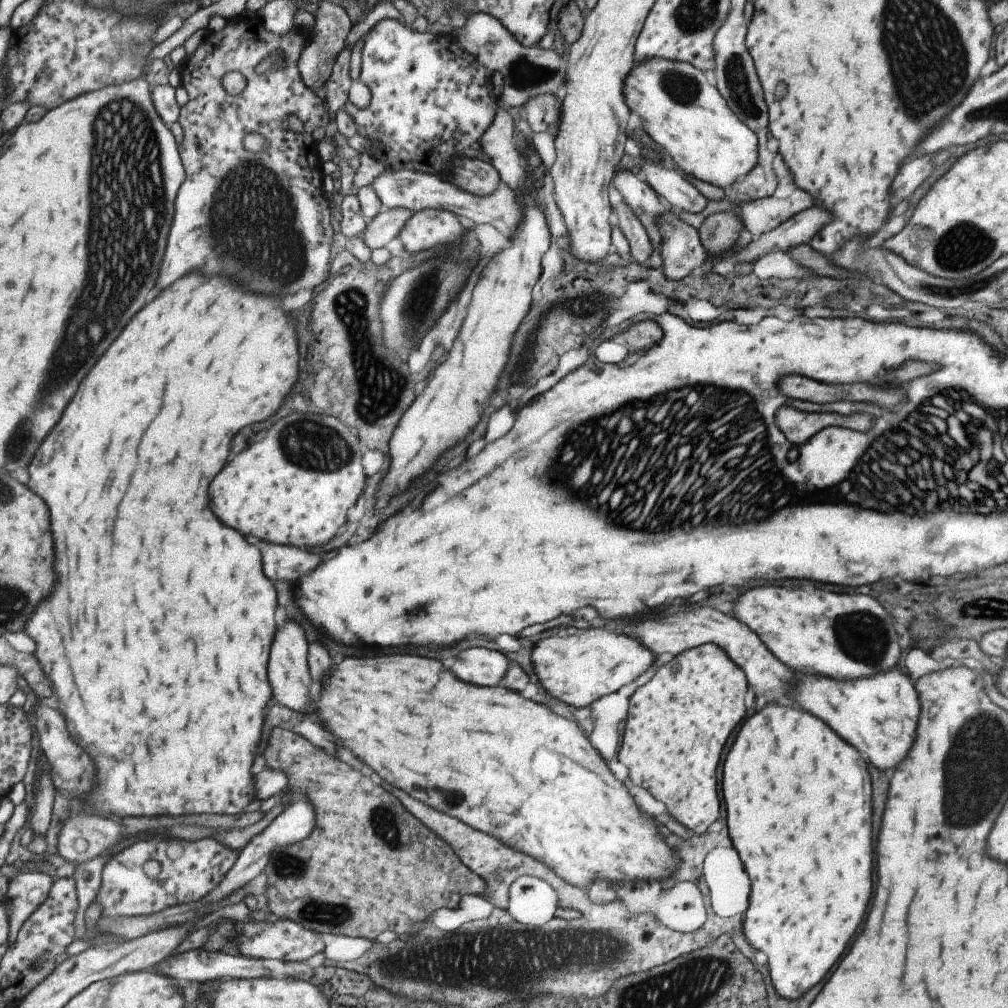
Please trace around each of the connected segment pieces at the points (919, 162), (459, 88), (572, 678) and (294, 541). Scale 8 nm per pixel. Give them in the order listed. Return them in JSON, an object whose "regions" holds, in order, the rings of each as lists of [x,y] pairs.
{"regions":[[[[909,158],[909,162],[901,164],[897,170],[897,176],[893,178],[891,186],[889,186],[889,196],[891,196],[891,204],[905,200],[913,188],[917,184],[921,184],[925,176],[929,176],[931,168],[929,158]]],[[[385,18],[375,23],[365,36],[360,52],[361,63],[358,80],[361,81],[361,84],[364,84],[369,91],[369,104],[365,109],[359,109],[353,106],[353,104],[350,104],[347,100],[343,105],[343,108],[347,111],[347,114],[350,114],[351,118],[353,118],[353,122],[355,122],[357,127],[357,134],[363,136],[365,133],[365,135],[368,135],[369,138],[375,142],[375,150],[373,150],[371,156],[380,161],[387,170],[398,171],[401,168],[423,171],[426,172],[426,174],[431,173],[435,176],[443,175],[443,172],[449,168],[451,157],[463,156],[472,159],[479,157],[479,137],[483,134],[483,131],[489,124],[491,124],[496,113],[496,99],[489,92],[489,88],[485,87],[485,82],[487,82],[491,72],[484,66],[481,66],[472,54],[459,48],[458,44],[455,43],[455,37],[451,34],[437,33],[435,35],[430,35],[427,30],[418,33],[403,24],[400,24],[399,20]]],[[[589,630],[581,636],[549,636],[541,638],[533,644],[529,654],[535,678],[538,685],[536,688],[546,692],[555,701],[559,701],[569,707],[578,709],[580,706],[587,706],[600,696],[611,694],[624,684],[629,684],[643,674],[651,660],[655,657],[634,638],[626,634],[615,634],[607,630]]],[[[289,414],[271,424],[261,440],[253,440],[243,452],[233,456],[211,480],[207,496],[211,512],[225,526],[241,532],[243,536],[251,534],[267,544],[273,542],[297,548],[315,548],[317,544],[325,544],[345,522],[347,508],[359,498],[363,480],[365,474],[361,468],[361,452],[355,432],[329,416]]]]}

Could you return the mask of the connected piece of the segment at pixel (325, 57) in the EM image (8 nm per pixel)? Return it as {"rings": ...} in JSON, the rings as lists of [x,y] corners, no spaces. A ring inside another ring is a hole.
{"rings":[[[315,1],[318,5],[317,15],[314,17],[313,27],[307,34],[306,46],[300,52],[296,67],[303,83],[305,90],[319,90],[329,74],[331,74],[331,66],[335,62],[335,57],[345,46],[345,38],[349,34],[350,20],[348,19],[344,8],[327,1]]]}

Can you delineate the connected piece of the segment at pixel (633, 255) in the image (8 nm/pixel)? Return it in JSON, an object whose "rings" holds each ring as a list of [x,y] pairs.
{"rings":[[[623,201],[612,210],[612,215],[612,221],[618,224],[628,242],[628,254],[631,260],[646,265],[652,244],[642,222]]]}

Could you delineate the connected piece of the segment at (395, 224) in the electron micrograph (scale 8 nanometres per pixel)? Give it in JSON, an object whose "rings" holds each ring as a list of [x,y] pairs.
{"rings":[[[395,207],[384,208],[371,220],[367,221],[361,234],[364,243],[371,249],[383,247],[386,242],[395,237],[405,221],[413,214],[411,209]]]}

